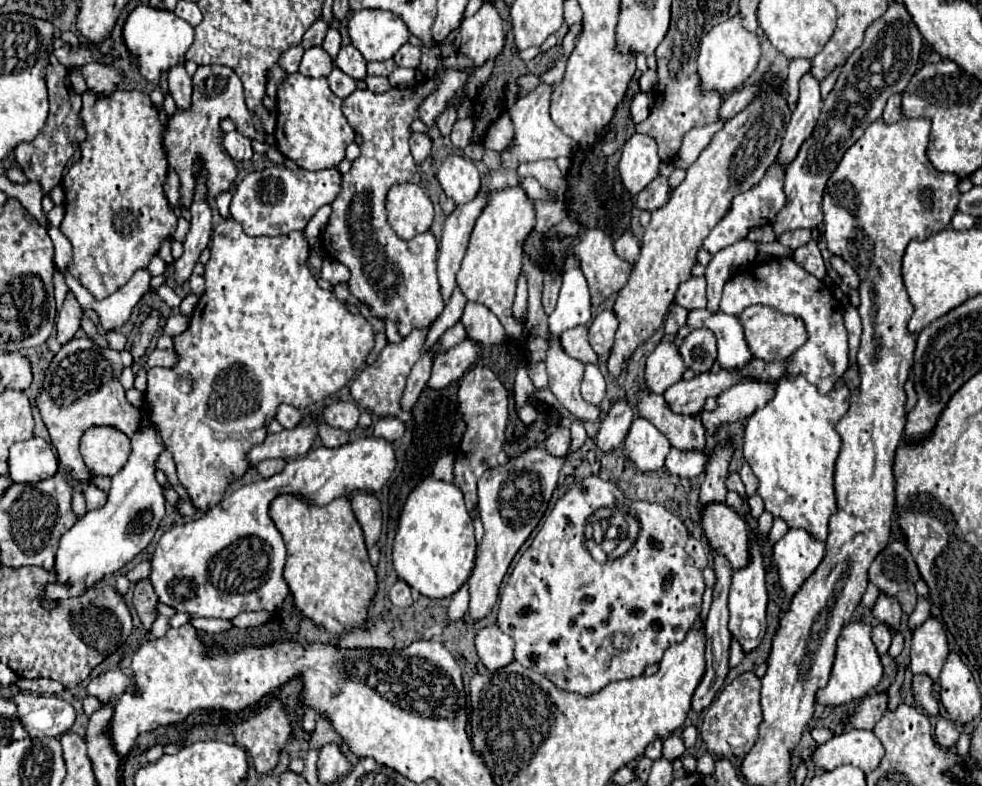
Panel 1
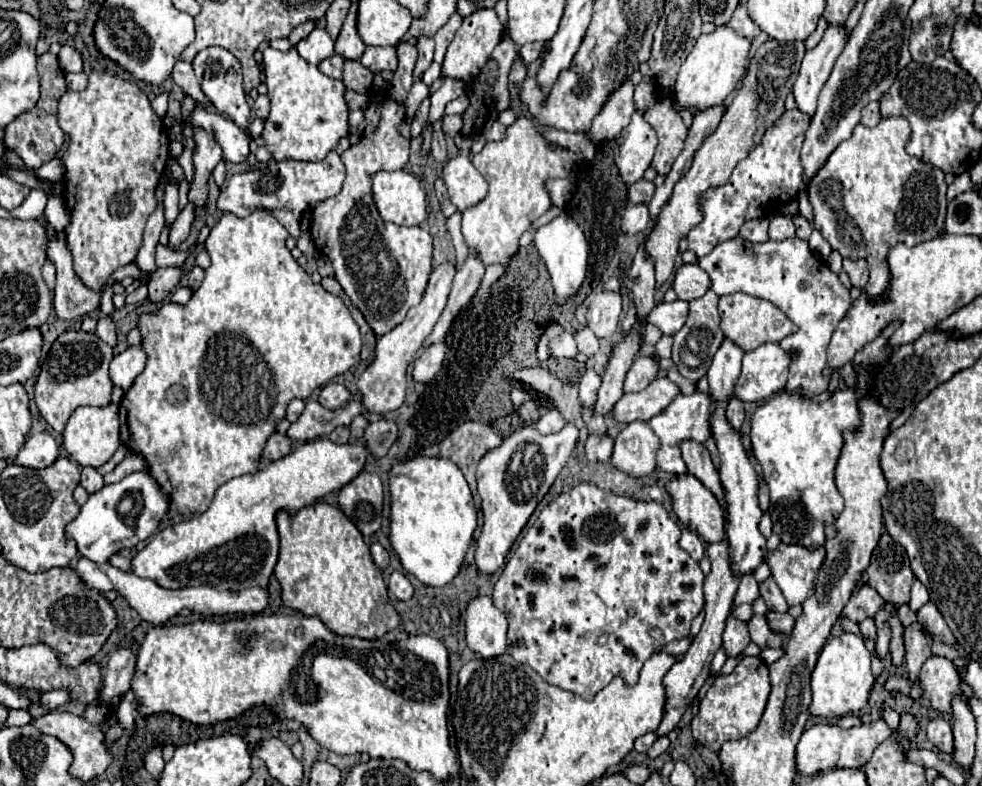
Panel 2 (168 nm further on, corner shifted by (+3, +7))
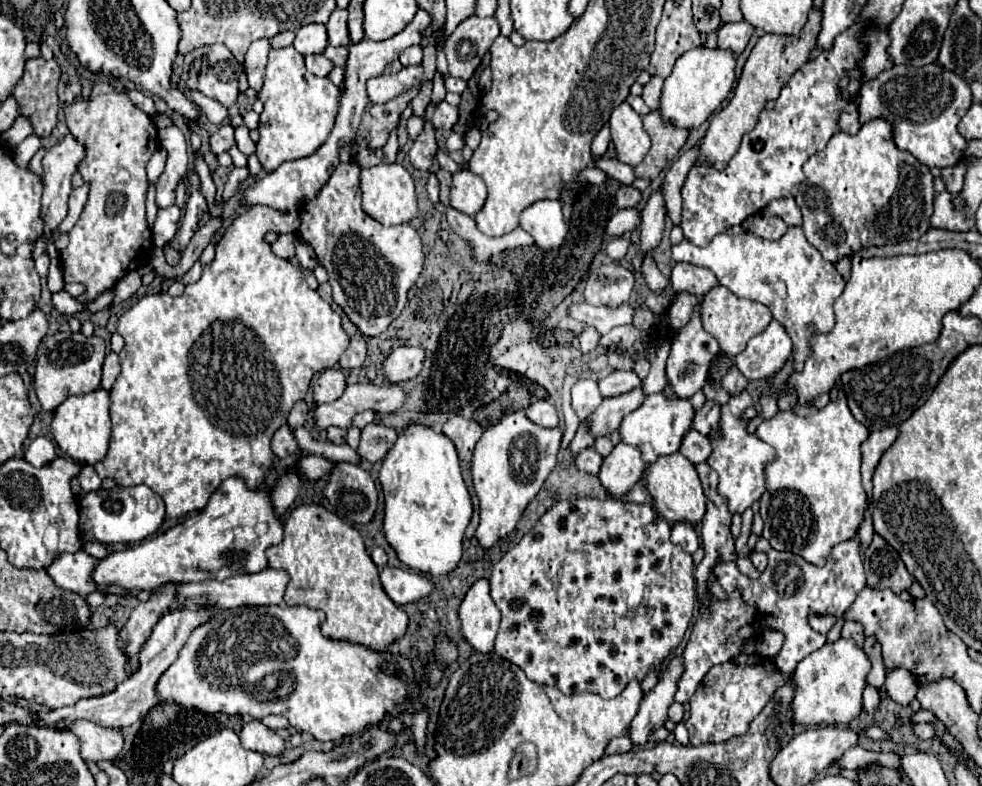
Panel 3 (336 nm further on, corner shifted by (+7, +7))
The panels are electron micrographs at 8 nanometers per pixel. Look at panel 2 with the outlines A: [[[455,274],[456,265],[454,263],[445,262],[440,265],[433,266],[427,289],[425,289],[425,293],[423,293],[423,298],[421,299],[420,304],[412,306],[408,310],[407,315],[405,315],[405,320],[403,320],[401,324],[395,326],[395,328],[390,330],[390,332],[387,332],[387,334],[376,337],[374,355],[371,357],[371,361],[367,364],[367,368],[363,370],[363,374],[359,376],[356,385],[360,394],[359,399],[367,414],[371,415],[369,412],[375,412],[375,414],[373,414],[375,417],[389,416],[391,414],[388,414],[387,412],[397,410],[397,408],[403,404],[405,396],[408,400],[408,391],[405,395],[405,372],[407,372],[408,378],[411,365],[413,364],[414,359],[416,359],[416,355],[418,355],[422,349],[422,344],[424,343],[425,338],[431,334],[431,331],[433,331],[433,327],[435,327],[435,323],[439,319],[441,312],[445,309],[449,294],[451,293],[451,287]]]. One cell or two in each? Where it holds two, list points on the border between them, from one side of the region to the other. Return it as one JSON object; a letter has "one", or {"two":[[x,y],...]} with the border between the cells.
{"A":"one"}

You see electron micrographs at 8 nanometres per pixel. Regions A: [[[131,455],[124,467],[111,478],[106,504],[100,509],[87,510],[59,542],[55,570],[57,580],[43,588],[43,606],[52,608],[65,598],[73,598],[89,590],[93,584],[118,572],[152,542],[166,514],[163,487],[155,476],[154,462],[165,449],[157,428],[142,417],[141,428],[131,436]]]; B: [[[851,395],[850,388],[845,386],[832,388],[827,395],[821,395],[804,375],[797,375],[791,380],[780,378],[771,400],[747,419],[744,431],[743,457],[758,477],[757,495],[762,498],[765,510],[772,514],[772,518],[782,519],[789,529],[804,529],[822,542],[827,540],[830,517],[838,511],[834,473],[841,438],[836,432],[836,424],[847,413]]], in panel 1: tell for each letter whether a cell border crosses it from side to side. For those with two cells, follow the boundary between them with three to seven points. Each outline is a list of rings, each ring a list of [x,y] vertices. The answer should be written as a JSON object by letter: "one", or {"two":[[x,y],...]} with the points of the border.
{"A":"one","B":"one"}

